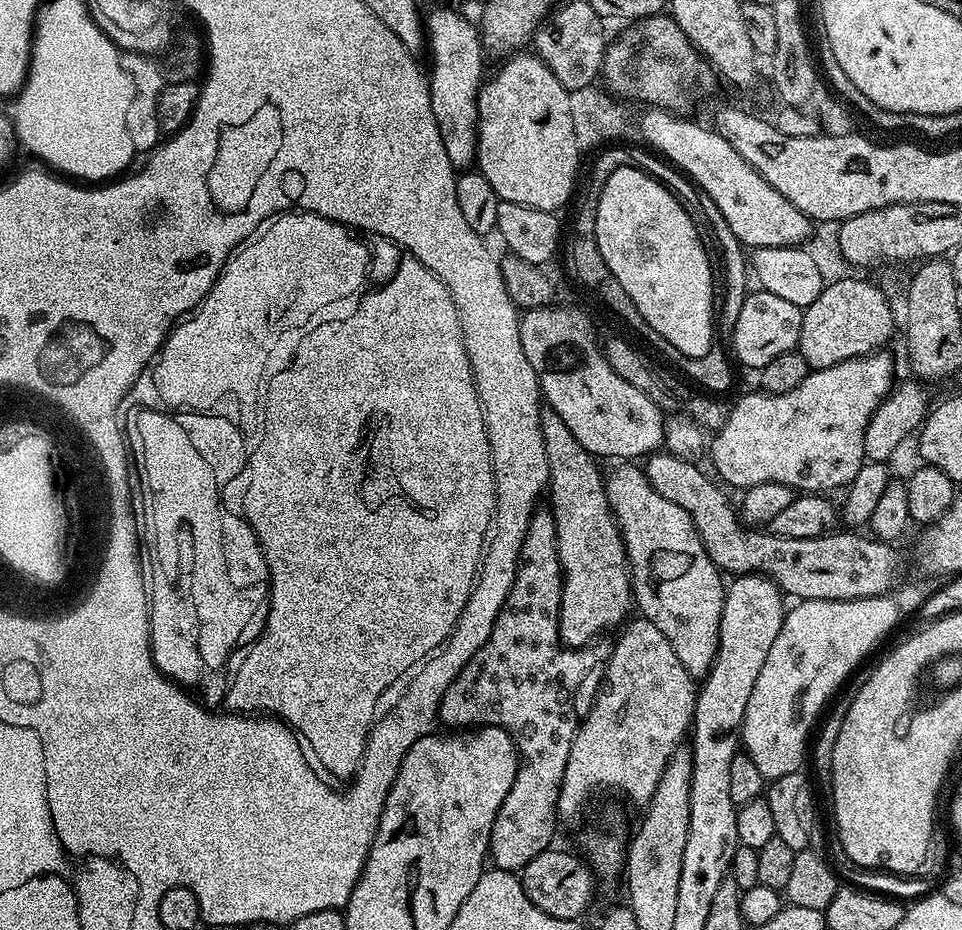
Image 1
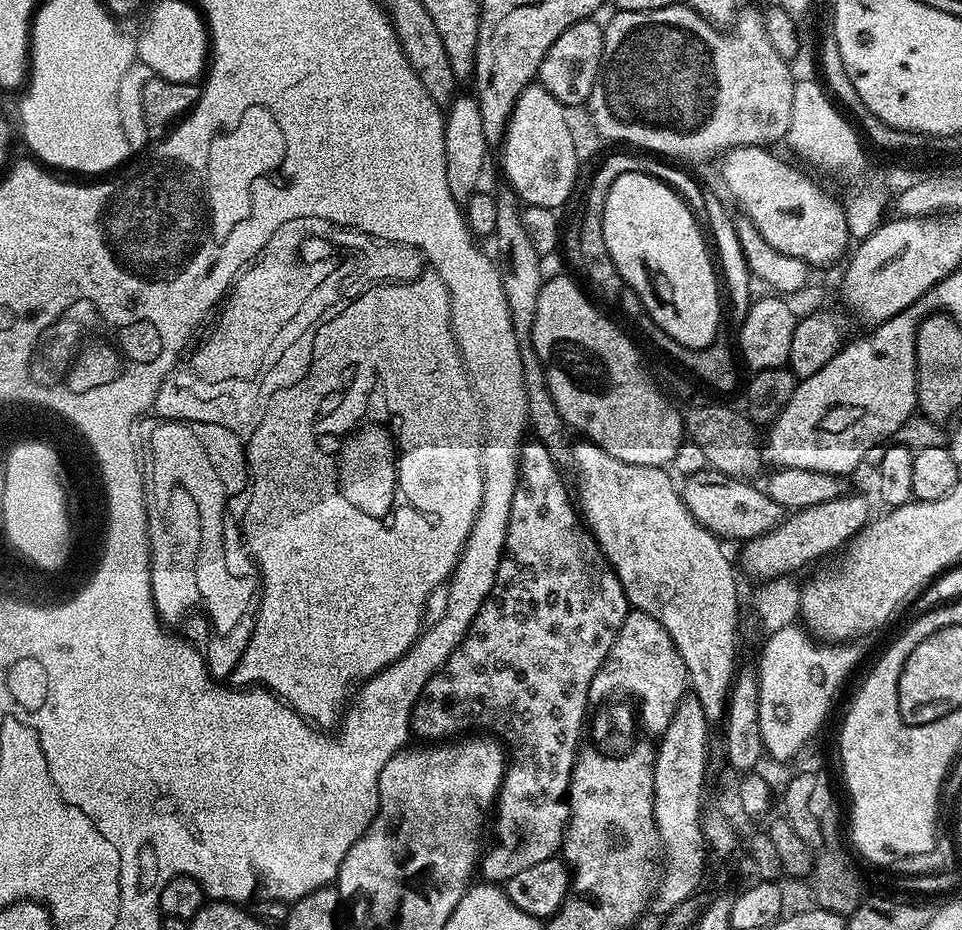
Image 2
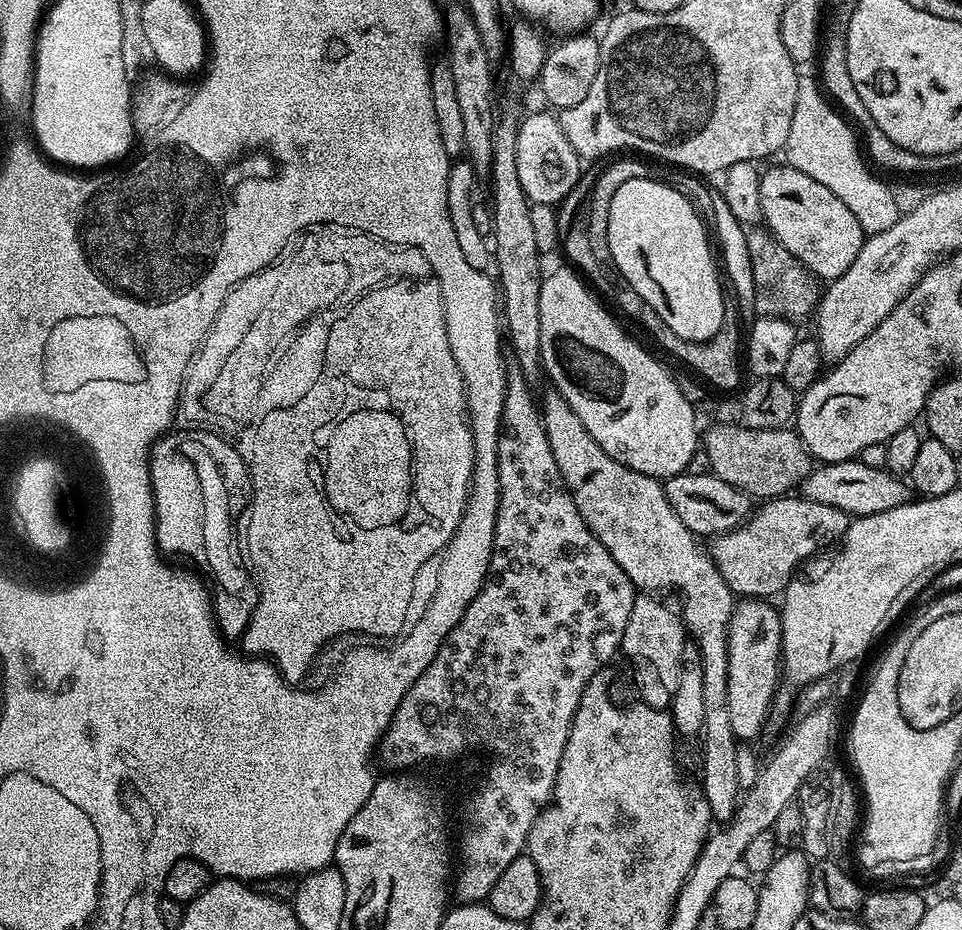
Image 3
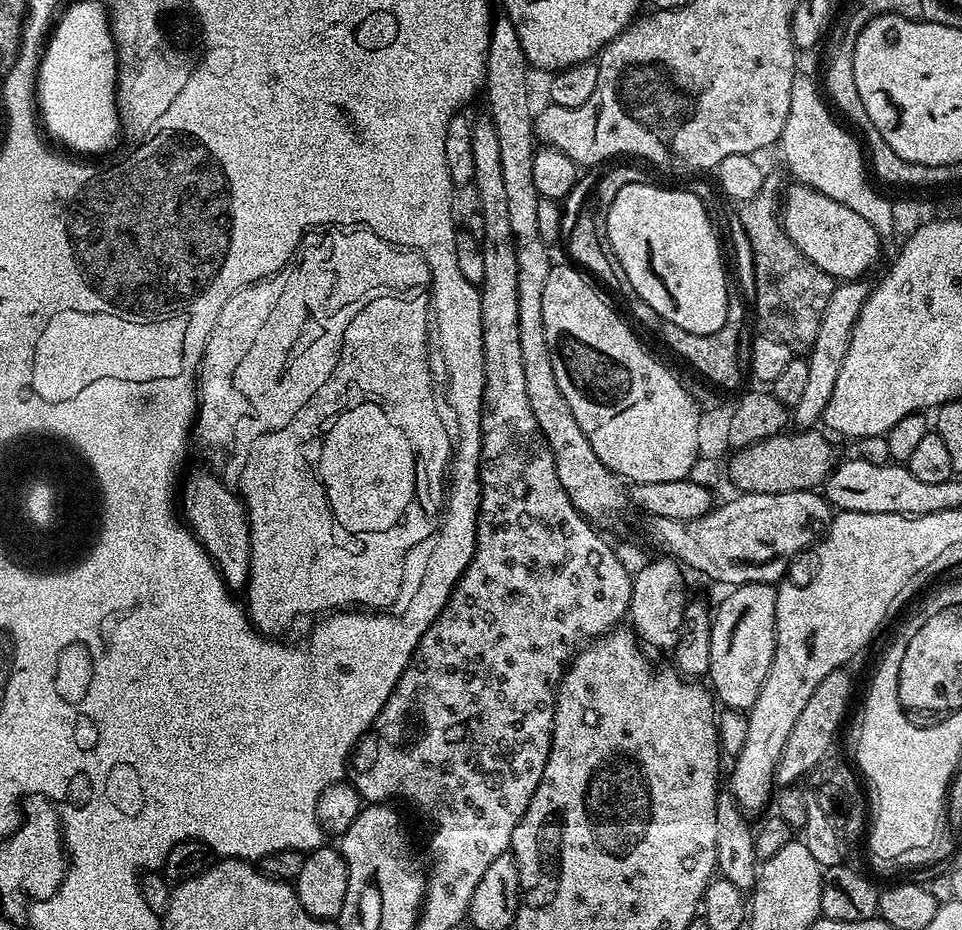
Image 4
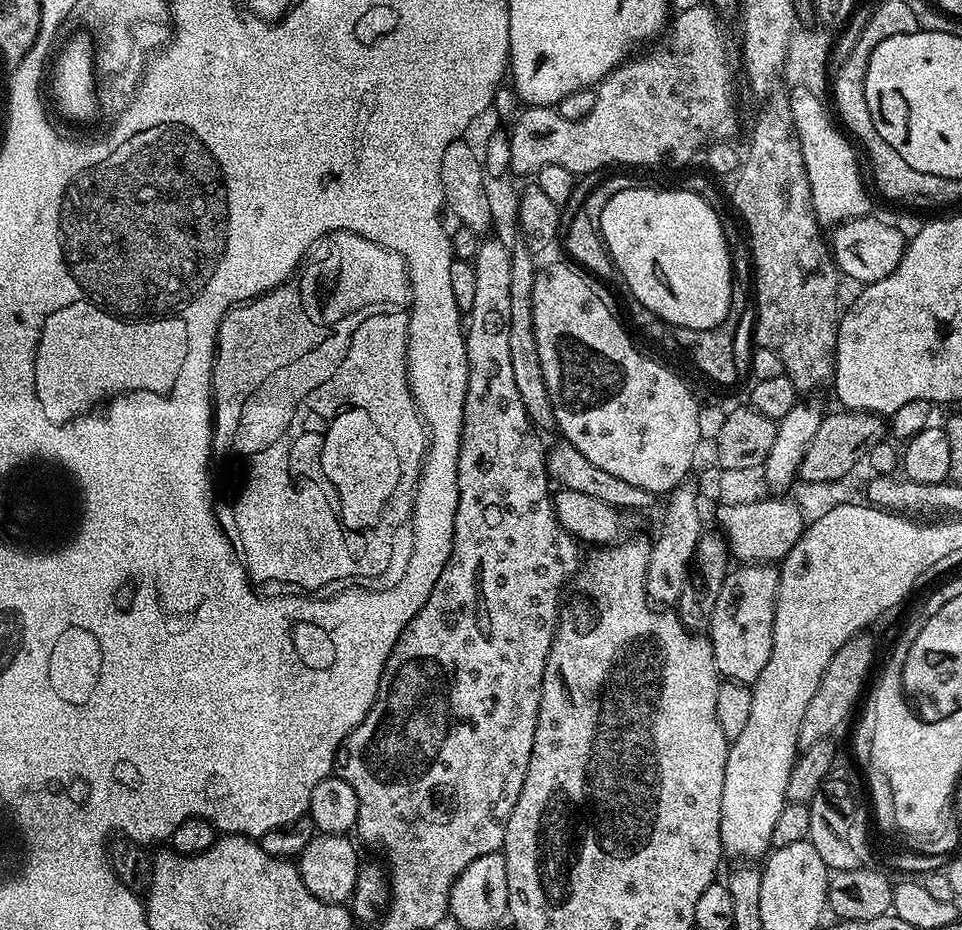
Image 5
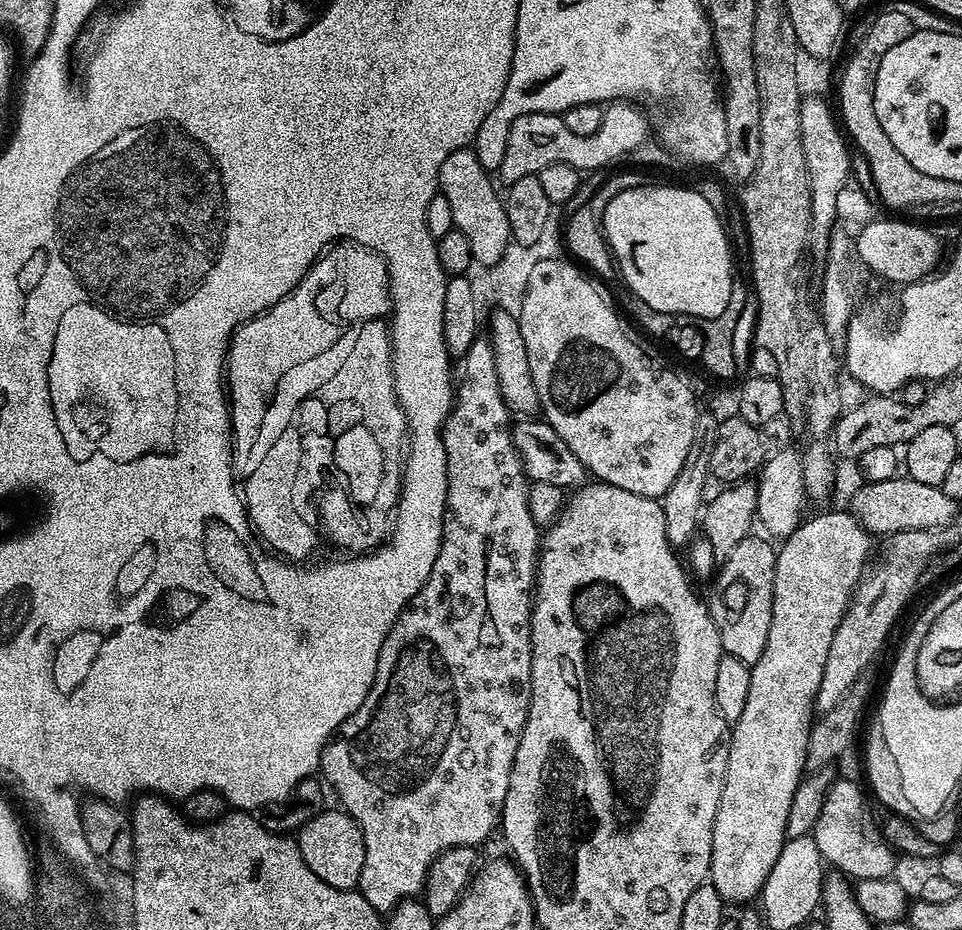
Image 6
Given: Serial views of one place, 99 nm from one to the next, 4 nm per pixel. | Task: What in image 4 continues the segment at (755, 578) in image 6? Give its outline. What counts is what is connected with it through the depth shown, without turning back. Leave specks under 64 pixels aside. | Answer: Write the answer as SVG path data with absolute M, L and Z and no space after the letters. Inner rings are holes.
M737 584L711 613L710 666L707 683L725 709L747 713L758 702L776 649L776 588L771 584Z

